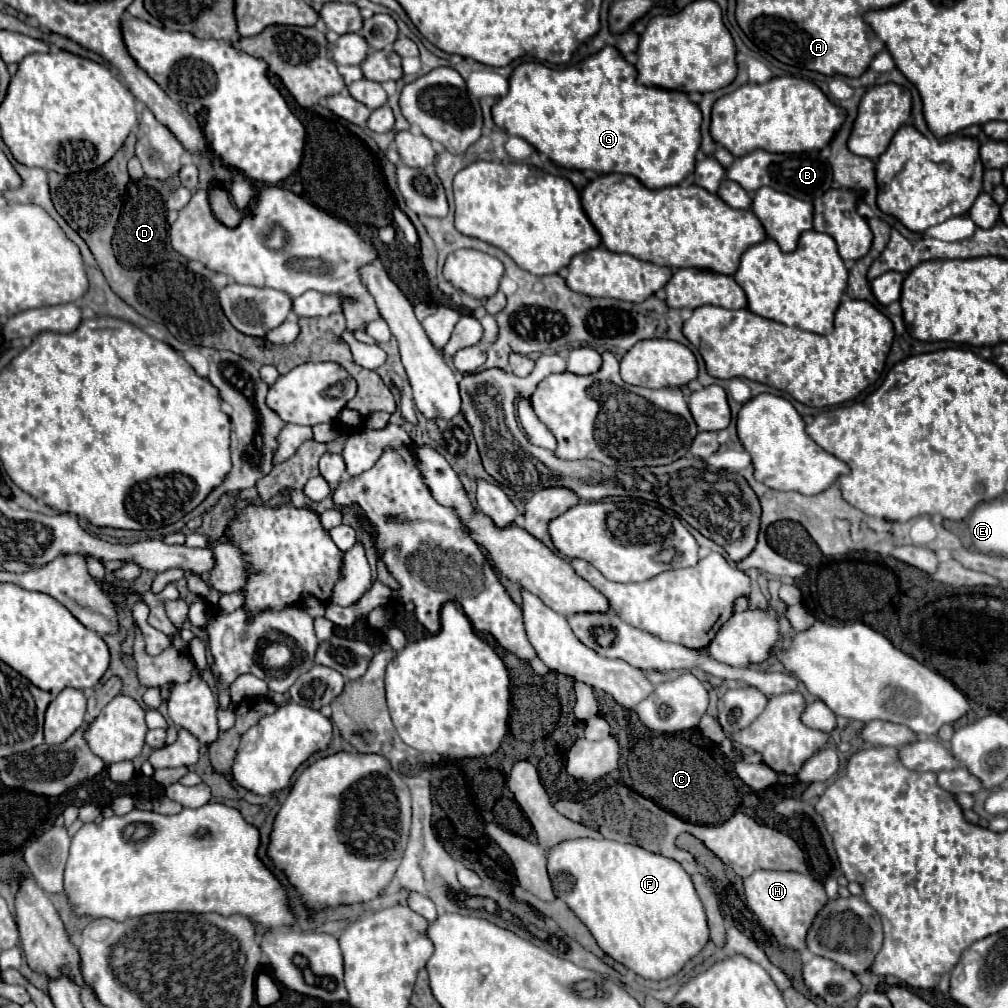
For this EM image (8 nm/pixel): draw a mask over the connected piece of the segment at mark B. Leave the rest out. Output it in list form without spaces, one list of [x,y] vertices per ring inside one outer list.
[[[756,149],[748,155],[738,157],[726,171],[730,181],[736,181],[742,185],[748,193],[754,193],[756,189],[768,185],[782,193],[792,193],[794,197],[800,197],[804,201],[814,201],[816,197],[824,195],[832,187],[832,169],[826,159],[822,159],[818,153],[800,153],[800,155],[778,155],[768,153],[762,149]]]

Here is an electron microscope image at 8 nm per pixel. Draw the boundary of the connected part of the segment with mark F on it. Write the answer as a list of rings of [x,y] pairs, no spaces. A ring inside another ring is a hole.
[[[576,839],[564,841],[556,845],[556,849],[548,851],[548,873],[556,897],[564,899],[564,903],[588,927],[600,949],[644,979],[664,981],[674,977],[710,941],[706,913],[694,889],[692,877],[674,859],[644,851],[642,847],[630,843]]]

